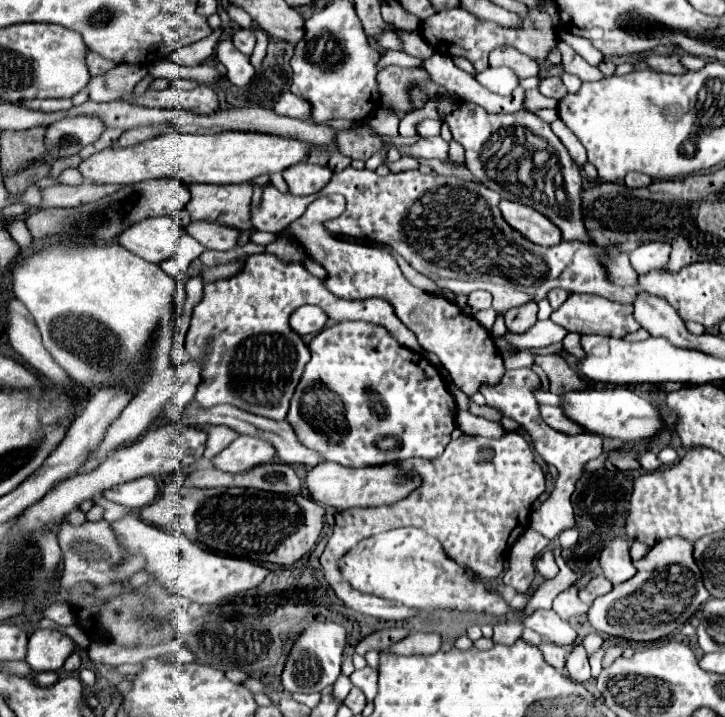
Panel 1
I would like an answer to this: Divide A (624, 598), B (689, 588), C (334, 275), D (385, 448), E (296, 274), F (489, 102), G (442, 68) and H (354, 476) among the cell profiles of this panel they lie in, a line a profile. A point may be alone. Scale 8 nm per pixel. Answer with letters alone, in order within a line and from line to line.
A B
C
D
E
F G
H

